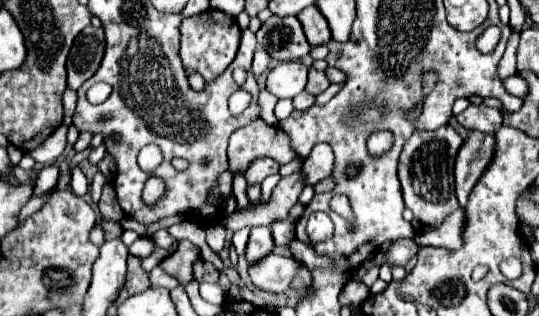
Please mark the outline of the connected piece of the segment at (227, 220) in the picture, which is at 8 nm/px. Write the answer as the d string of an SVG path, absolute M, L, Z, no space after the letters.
M296 171L288 177L282 177L280 183L274 187L272 197L268 203L256 207L256 209L246 209L246 211L236 211L232 215L226 215L222 223L230 231L238 231L240 227L256 227L256 225L272 225L274 221L286 221L290 209L296 205L298 195L302 193L304 183L302 183L302 173Z

